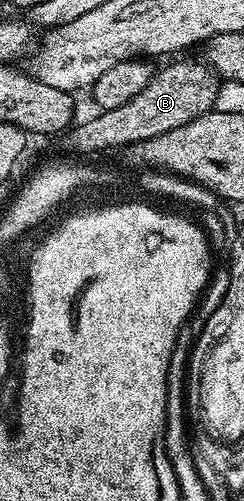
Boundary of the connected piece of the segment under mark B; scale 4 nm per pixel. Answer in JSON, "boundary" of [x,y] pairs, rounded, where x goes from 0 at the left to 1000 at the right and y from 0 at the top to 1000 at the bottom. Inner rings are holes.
{"boundary":[[[725,116],[713,128],[693,128],[680,136],[643,136],[631,142],[627,156],[619,164],[602,168],[570,184],[570,188],[553,188],[553,196],[537,196],[537,204],[520,204],[504,212],[471,212],[471,220],[439,220],[434,224],[402,222],[393,226],[398,232],[381,232],[369,240],[348,240],[328,248],[328,244],[303,246],[295,253],[279,259],[246,265],[242,281],[250,279],[250,295],[266,303],[430,303],[443,295],[496,295],[496,299],[525,297],[537,287],[566,287],[570,283],[586,283],[602,275],[635,275],[652,267],[684,267],[684,259],[717,259],[717,251],[758,251],[766,244],[783,244],[799,236],[816,236],[832,228],[848,228],[852,224],[877,222],[881,210],[889,206],[889,180],[898,174],[898,154],[885,144],[873,142],[869,134],[852,126],[828,124],[820,118],[807,120],[742,120],[758,116]]]}

